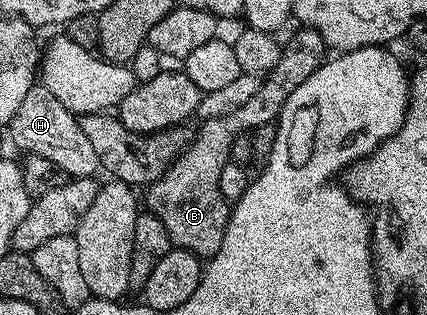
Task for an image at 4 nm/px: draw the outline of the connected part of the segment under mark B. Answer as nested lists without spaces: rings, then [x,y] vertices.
[[[297,27],[290,35],[289,42],[284,42],[279,63],[275,63],[273,70],[266,73],[258,84],[262,85],[238,109],[203,122],[201,130],[192,134],[189,146],[169,164],[167,172],[148,186],[148,212],[163,219],[163,227],[167,227],[167,235],[176,248],[186,249],[196,257],[208,259],[216,255],[219,247],[223,247],[231,205],[219,191],[219,175],[230,161],[232,141],[241,134],[257,129],[261,124],[276,122],[291,91],[295,91],[299,83],[304,83],[326,59],[327,46],[323,35],[308,27]]]

